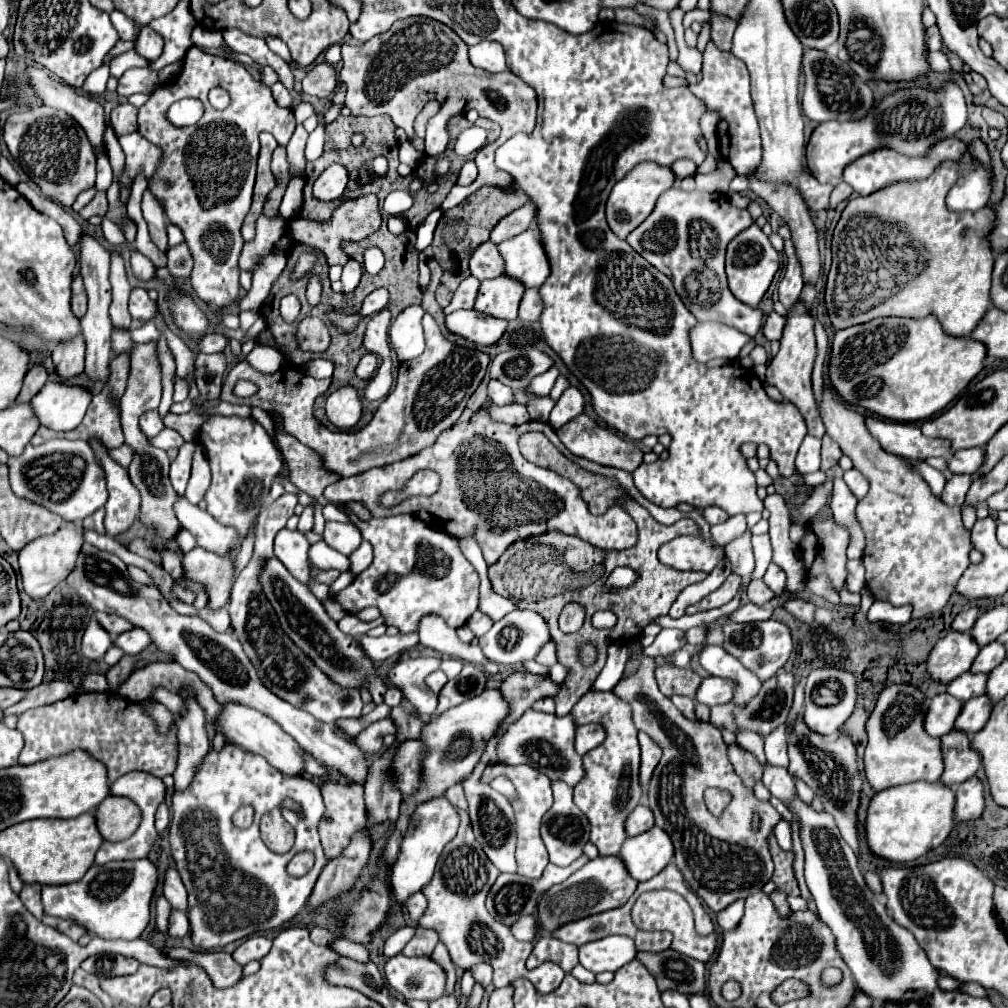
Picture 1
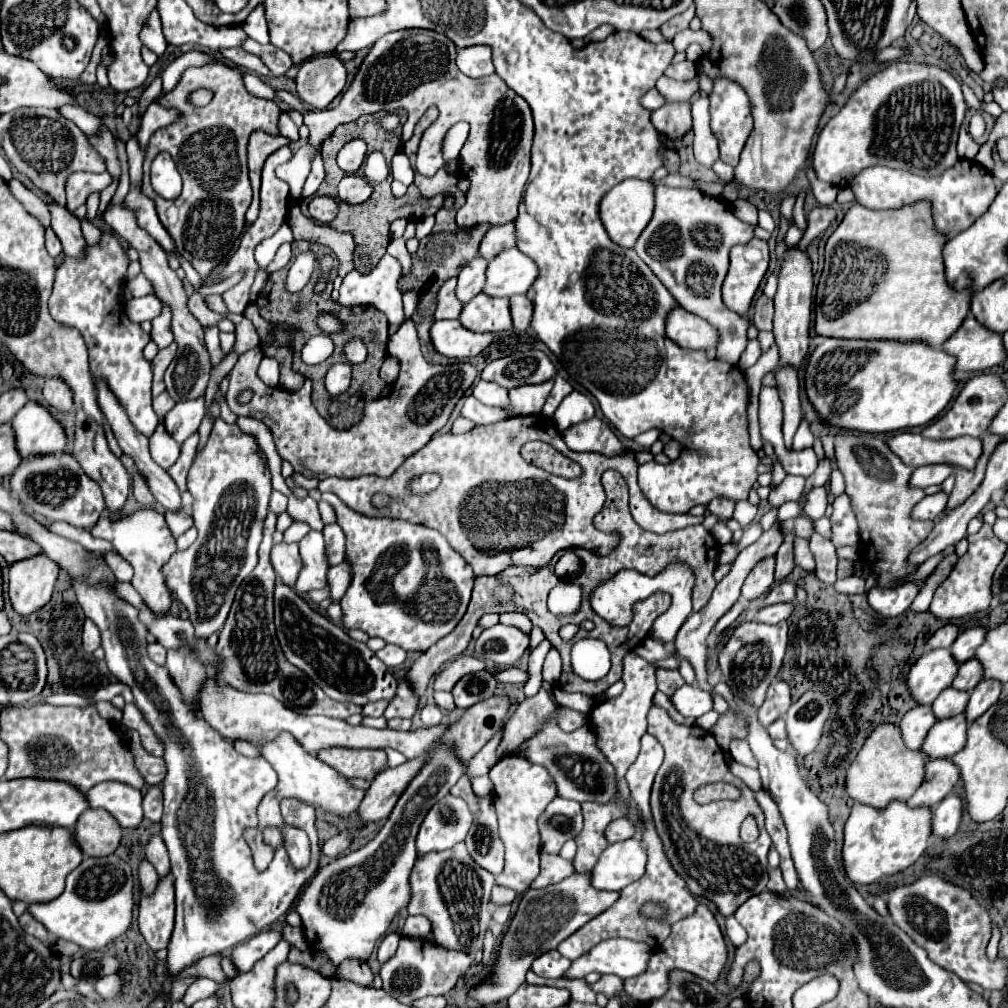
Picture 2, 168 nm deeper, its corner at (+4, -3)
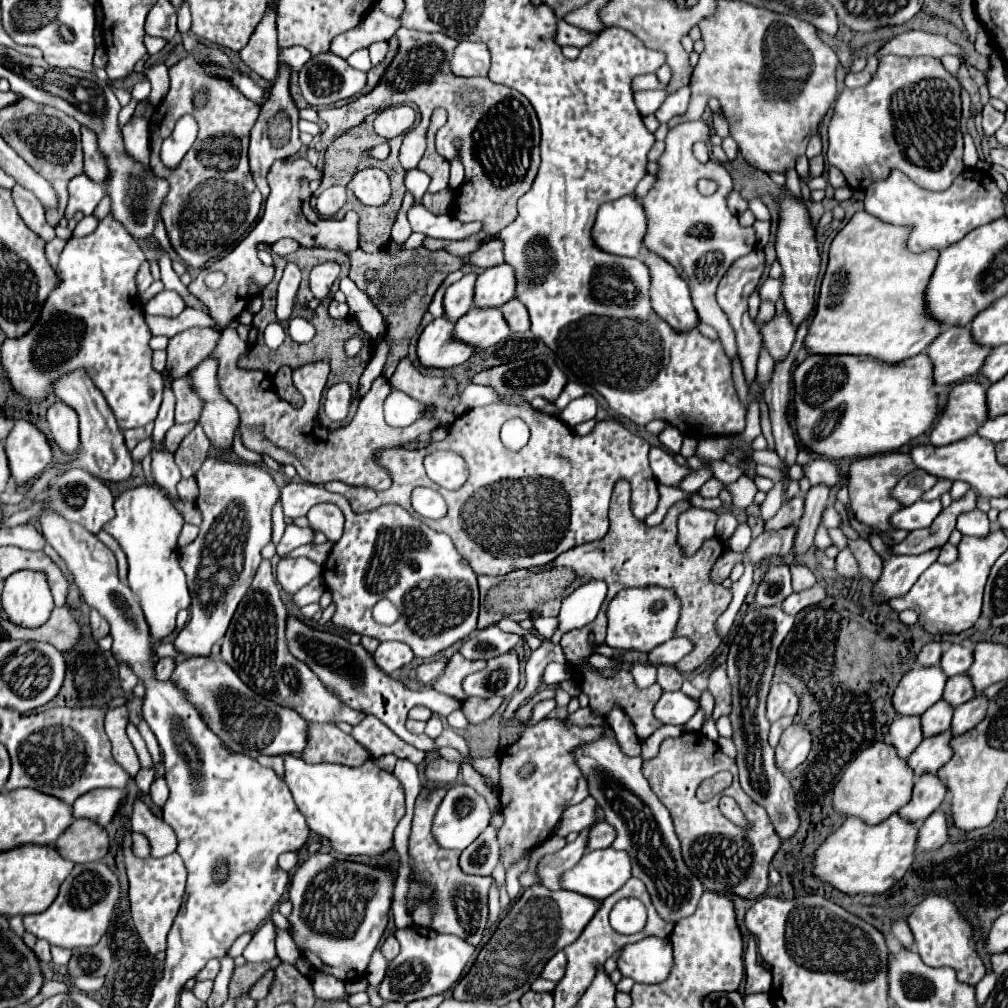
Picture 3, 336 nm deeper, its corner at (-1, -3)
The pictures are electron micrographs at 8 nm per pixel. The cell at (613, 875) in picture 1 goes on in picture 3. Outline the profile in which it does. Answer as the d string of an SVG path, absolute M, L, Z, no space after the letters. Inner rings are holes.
M532 885L524 889L522 897L500 921L492 939L478 953L474 967L454 987L454 999L492 1003L498 1007L520 999L540 977L548 959L552 959L558 951L580 937L598 907L598 899L584 897L566 889L550 891L544 885Z

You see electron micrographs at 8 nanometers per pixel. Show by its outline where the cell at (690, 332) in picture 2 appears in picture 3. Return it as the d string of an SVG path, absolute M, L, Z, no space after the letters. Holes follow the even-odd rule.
M642 247L640 259L650 267L652 273L652 307L654 311L678 333L688 333L698 327L700 317L692 305L688 285L662 257Z

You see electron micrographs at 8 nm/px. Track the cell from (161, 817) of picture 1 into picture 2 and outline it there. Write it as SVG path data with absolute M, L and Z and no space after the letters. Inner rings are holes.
M159 785L149 787L147 793L143 795L143 813L151 821L161 821L161 815L163 815L163 793L161 793Z

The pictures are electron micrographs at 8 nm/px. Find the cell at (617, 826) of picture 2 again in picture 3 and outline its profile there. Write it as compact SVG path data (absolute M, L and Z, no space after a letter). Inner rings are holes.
M602 821L592 827L592 837L590 837L588 849L606 849L614 843L614 839L616 839L616 829L610 823Z

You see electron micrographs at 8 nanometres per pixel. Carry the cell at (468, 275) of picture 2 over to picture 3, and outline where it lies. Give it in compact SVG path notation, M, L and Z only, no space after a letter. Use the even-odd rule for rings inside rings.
M468 273L458 283L450 285L446 289L444 309L446 309L446 317L450 321L458 321L466 311L472 309L472 297L474 297L476 279L478 279L478 273Z

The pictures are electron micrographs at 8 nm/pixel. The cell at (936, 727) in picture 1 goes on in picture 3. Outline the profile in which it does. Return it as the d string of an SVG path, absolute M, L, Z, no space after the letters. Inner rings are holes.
M908 715L908 717L896 717L890 725L890 737L892 745L896 747L900 757L910 757L912 751L920 745L924 739L922 727L920 727L920 715Z

